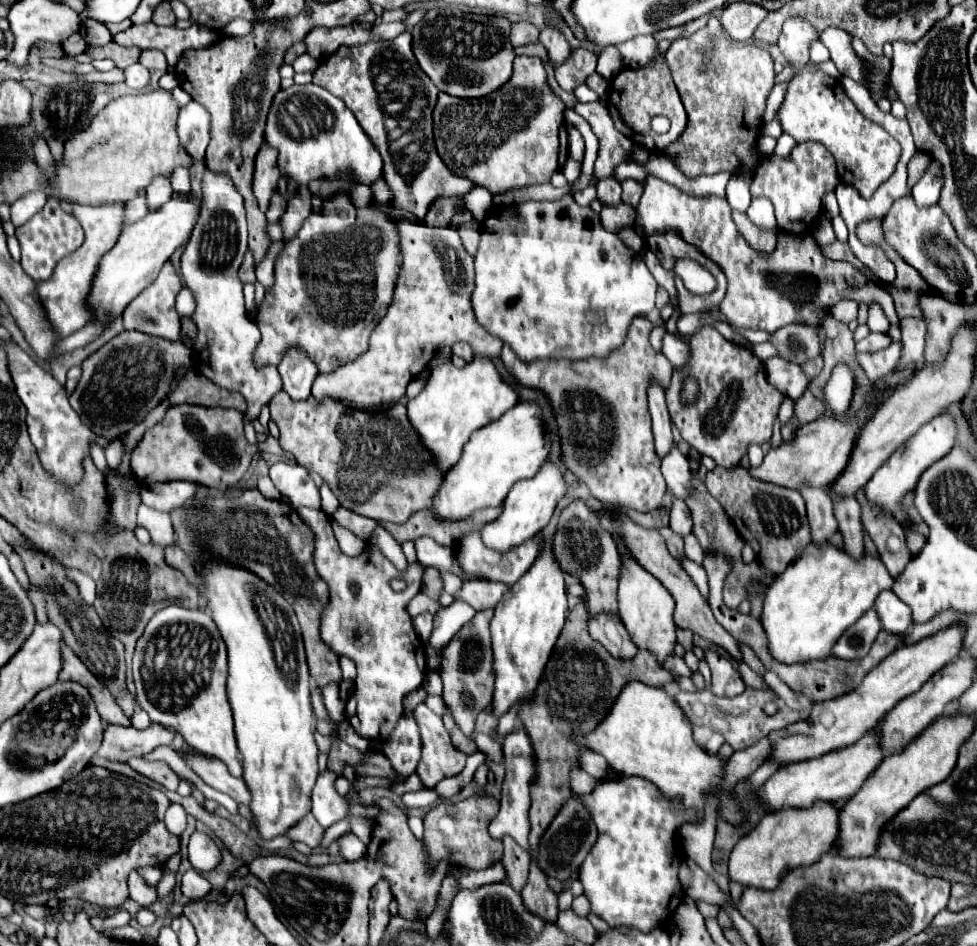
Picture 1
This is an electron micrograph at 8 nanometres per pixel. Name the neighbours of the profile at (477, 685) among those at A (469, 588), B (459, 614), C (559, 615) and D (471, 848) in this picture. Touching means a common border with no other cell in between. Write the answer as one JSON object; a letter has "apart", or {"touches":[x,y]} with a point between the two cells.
{"A":{"touches":[485,609]},"B":{"touches":[460,629]},"C":{"touches":[492,656]},"D":"apart"}

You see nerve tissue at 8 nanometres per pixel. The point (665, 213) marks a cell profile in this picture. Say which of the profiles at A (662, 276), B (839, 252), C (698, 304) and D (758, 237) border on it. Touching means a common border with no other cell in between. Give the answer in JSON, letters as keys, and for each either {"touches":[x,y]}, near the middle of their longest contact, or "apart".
{"A":"apart","B":{"touches":[823,254]},"C":{"touches":[726,283]},"D":{"touches":[745,240]}}

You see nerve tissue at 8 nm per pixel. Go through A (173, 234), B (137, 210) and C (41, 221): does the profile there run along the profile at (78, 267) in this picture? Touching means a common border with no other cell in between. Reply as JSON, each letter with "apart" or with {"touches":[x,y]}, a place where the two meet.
{"A":{"touches":[95,274]},"B":{"touches":[124,214]},"C":{"touches":[71,252]}}

